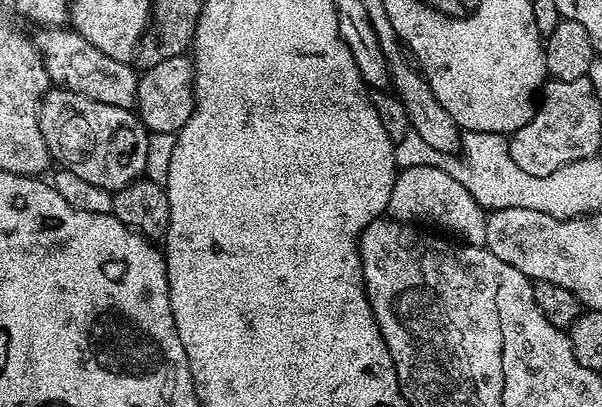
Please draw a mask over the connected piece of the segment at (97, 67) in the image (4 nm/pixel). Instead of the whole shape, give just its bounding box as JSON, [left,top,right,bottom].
[34,27,140,109]

